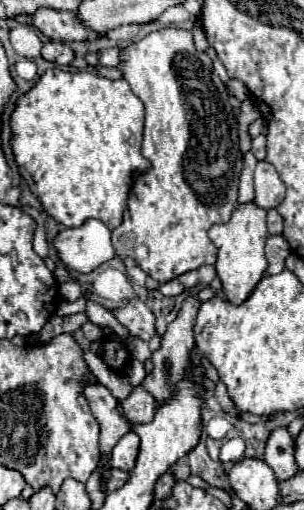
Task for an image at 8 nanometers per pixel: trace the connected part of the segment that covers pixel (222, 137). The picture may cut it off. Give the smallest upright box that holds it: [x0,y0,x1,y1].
[112,27,242,283]

